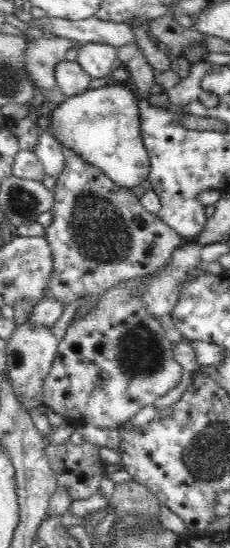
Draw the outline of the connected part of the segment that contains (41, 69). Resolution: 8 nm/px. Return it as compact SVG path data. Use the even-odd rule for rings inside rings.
M44 35L39 39L28 40L25 64L23 70L29 79L33 79L39 95L38 101L49 101L55 104L55 109L62 104L67 97L56 85L53 72L56 66L65 60L66 53L73 48L72 40Z

